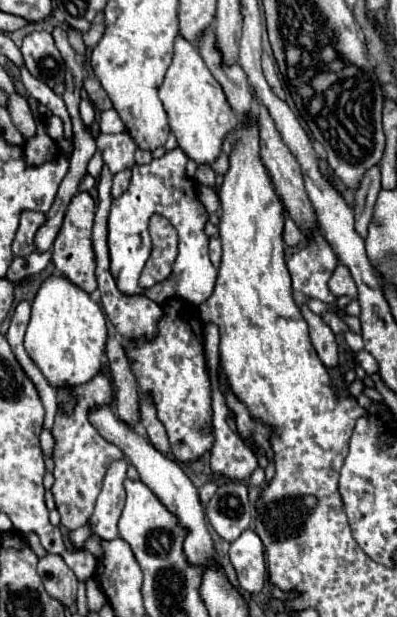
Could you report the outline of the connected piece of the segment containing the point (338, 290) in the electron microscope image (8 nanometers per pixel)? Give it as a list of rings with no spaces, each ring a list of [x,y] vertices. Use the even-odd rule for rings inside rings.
[[[344,264],[336,266],[336,270],[332,272],[332,278],[330,278],[328,286],[330,286],[330,292],[334,296],[352,296],[352,298],[358,296],[356,284],[354,284],[354,280],[350,276],[350,270]]]

